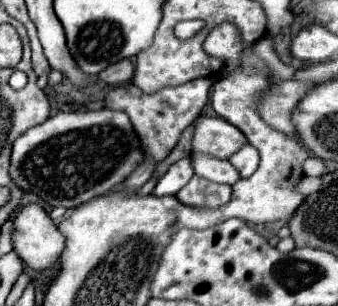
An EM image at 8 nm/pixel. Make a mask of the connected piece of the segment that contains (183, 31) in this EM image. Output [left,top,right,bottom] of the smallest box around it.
[174,20,202,39]

